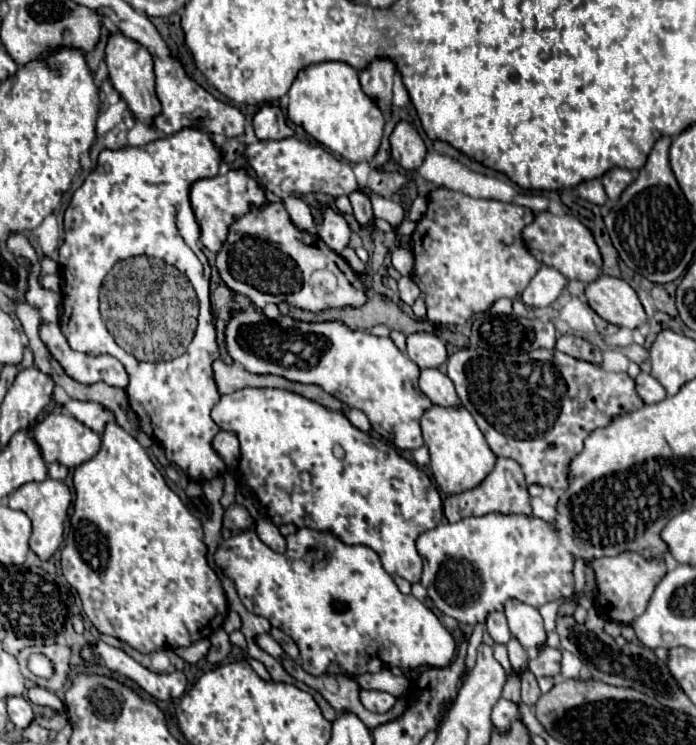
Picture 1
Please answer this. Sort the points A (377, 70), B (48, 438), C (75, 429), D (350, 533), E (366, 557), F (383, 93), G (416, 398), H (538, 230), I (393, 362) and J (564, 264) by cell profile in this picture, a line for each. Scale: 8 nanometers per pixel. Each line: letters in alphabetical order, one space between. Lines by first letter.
A F
B C
D
E
G I
H J

